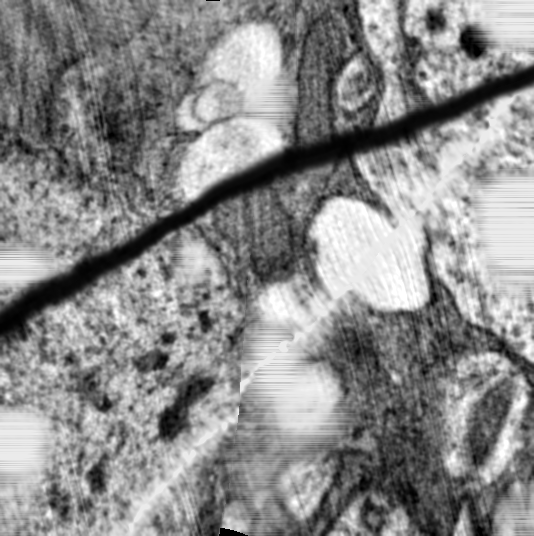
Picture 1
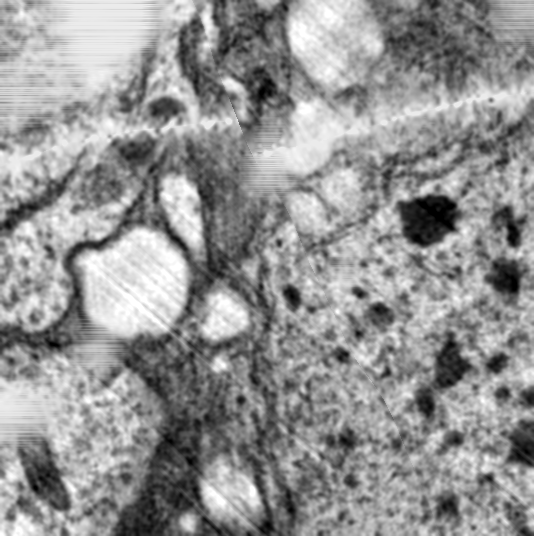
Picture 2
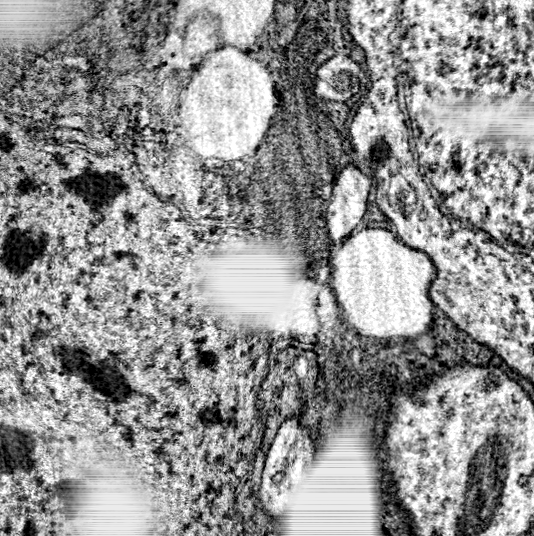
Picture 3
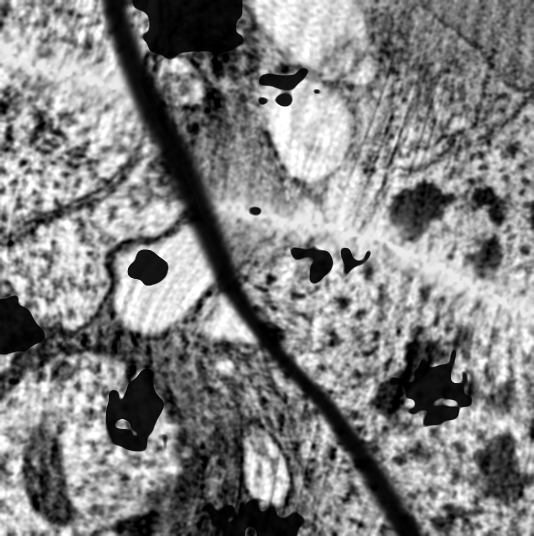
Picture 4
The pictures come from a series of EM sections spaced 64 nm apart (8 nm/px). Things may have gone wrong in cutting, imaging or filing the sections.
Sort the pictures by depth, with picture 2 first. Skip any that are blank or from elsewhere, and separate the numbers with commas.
2, 4, 3, 1

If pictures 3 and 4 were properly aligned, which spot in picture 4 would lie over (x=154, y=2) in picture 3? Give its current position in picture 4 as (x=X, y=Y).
(x=385, y=16)

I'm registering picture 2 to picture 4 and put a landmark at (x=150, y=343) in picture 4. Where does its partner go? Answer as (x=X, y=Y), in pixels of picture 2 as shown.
(x=137, y=352)

